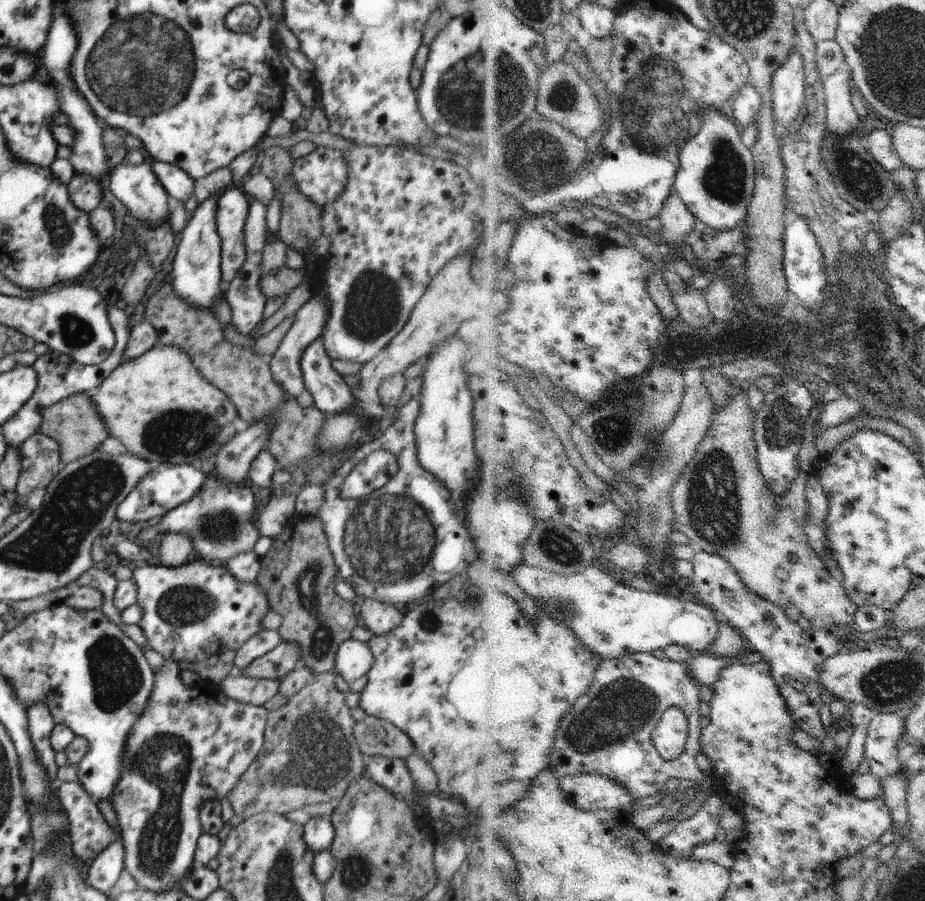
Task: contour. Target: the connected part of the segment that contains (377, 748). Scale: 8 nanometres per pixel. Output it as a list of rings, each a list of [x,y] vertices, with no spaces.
[[[366,715],[363,720],[356,721],[353,732],[361,753],[366,757],[407,759],[416,753],[408,736],[387,720]]]

